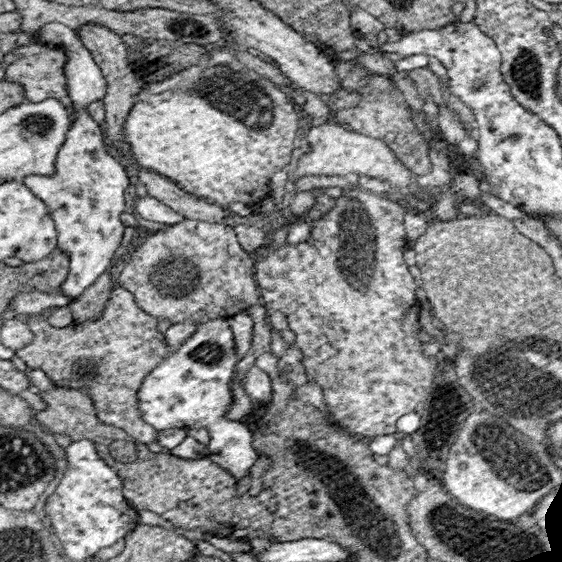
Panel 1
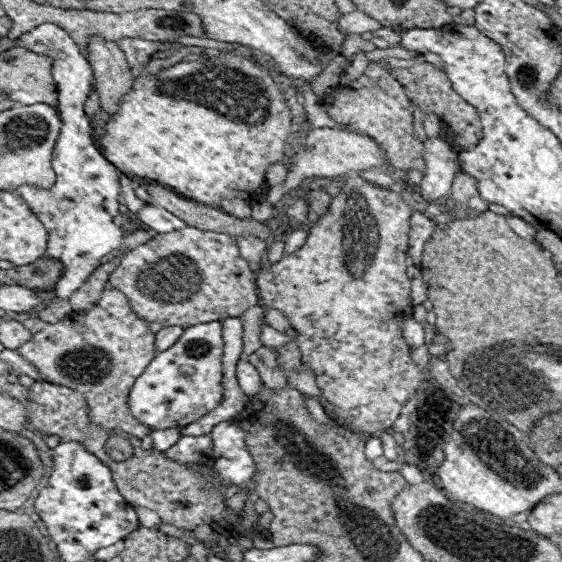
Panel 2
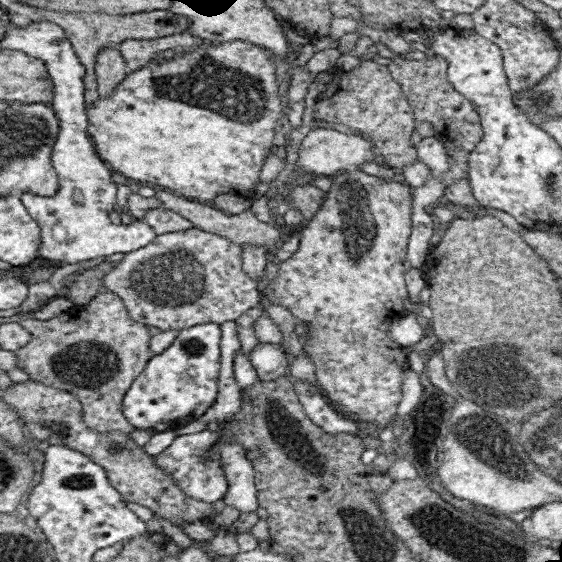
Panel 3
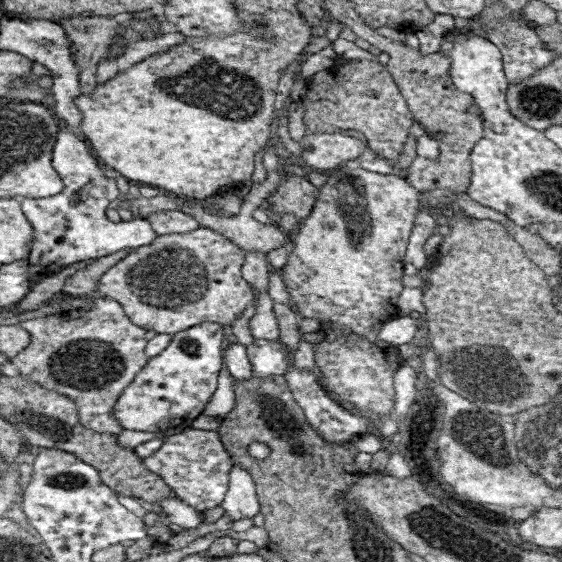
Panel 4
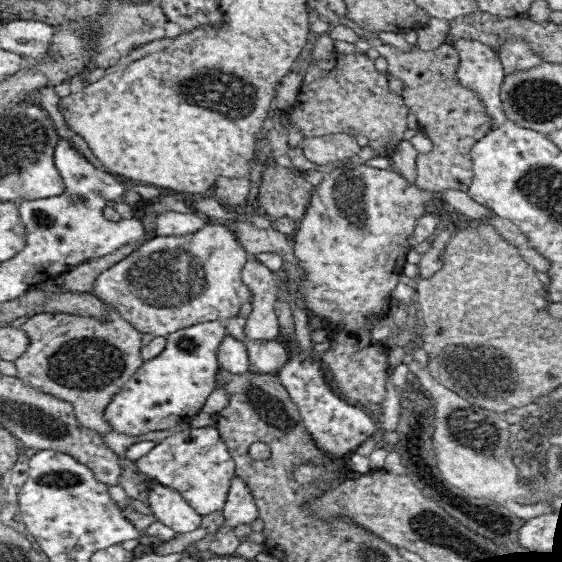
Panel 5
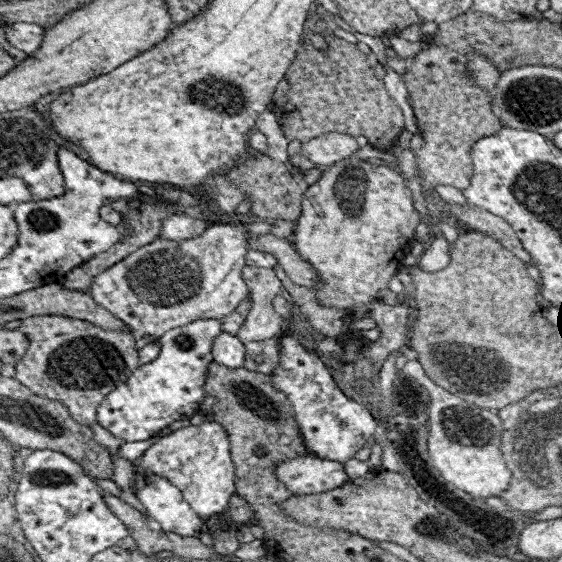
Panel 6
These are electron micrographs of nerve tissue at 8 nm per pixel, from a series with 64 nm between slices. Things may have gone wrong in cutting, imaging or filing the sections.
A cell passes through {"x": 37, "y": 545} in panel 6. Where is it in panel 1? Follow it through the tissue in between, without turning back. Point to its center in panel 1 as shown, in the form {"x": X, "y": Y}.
{"x": 87, "y": 511}

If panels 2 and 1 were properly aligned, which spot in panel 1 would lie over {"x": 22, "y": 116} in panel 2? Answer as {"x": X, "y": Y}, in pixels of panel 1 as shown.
{"x": 28, "y": 113}

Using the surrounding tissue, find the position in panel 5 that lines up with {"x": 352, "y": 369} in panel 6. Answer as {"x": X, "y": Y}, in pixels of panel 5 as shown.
{"x": 352, "y": 369}

